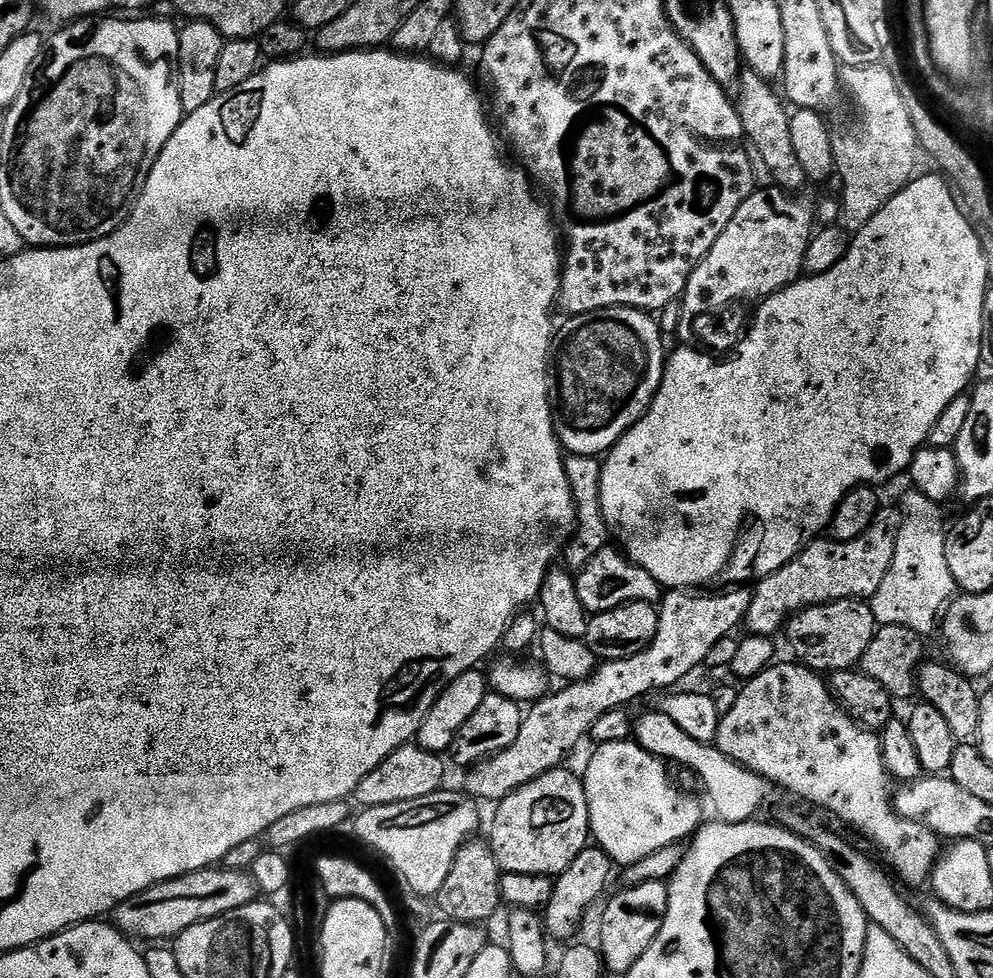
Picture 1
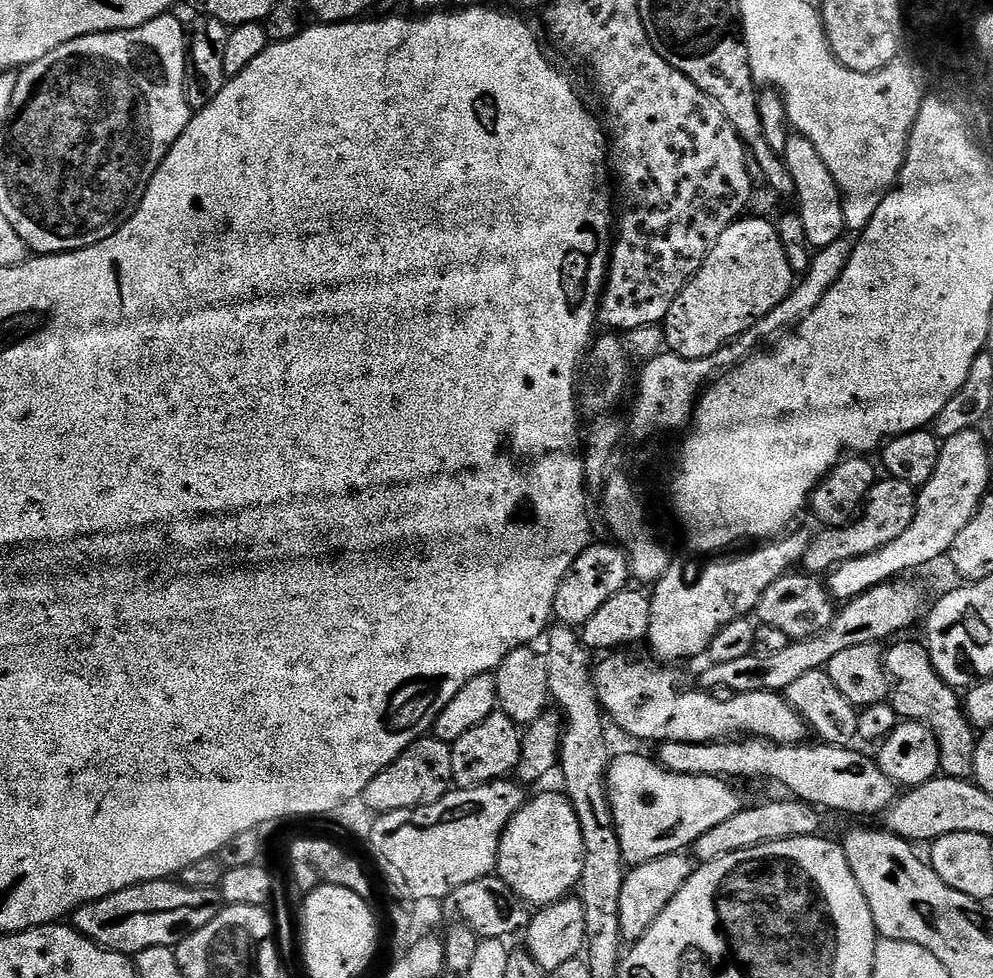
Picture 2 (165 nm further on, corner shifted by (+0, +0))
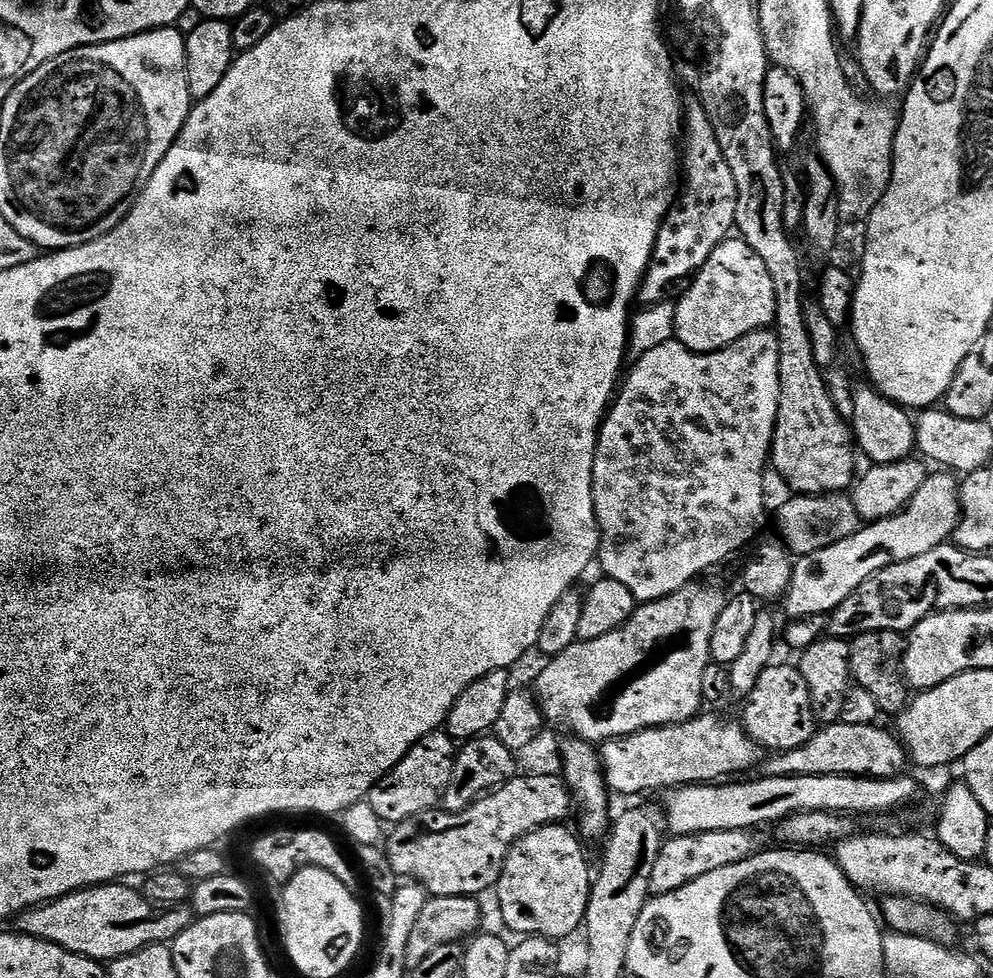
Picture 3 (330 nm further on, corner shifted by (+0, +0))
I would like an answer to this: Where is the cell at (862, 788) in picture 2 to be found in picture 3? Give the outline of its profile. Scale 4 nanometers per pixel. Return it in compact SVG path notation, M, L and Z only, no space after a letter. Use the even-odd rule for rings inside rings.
M697 714L681 724L647 728L632 736L604 741L598 751L609 789L617 797L640 796L659 788L671 790L689 784L711 784L739 777L736 776L739 772L748 772L761 763L762 749L750 738L743 723L704 715Z

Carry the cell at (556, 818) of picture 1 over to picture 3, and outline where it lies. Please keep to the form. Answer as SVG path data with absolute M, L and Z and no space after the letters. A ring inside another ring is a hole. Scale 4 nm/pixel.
M547 824L545 828L526 834L510 850L500 881L494 889L494 897L496 896L496 904L500 907L500 916L504 919L505 926L510 931L517 932L517 937L545 936L547 940L564 942L571 932L581 931L592 893L594 872L593 869L588 869L581 837L573 829L572 832L564 824Z

